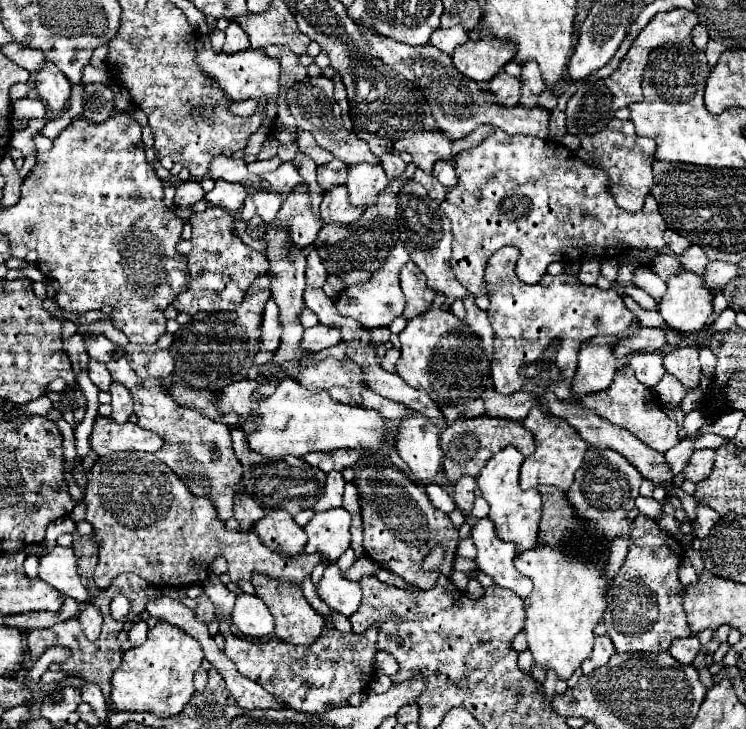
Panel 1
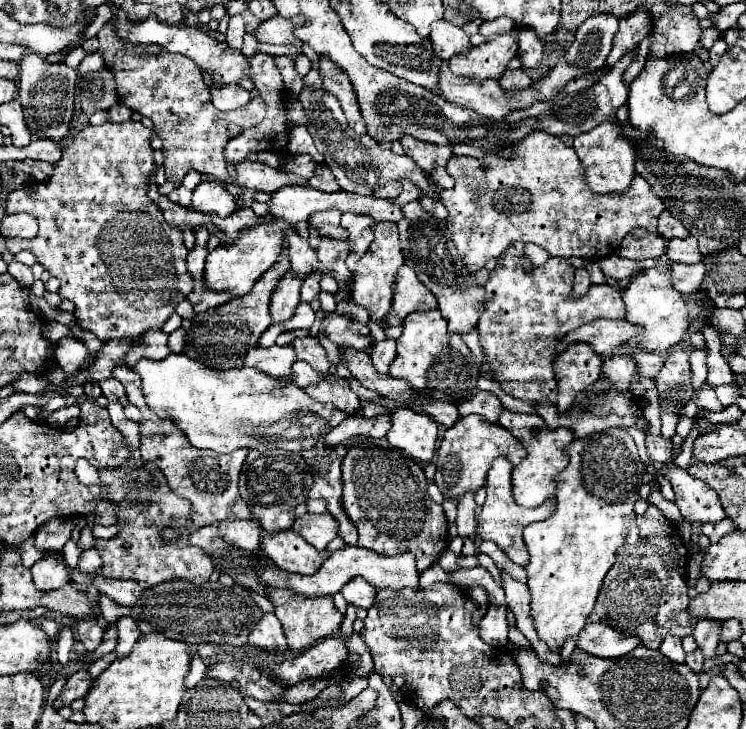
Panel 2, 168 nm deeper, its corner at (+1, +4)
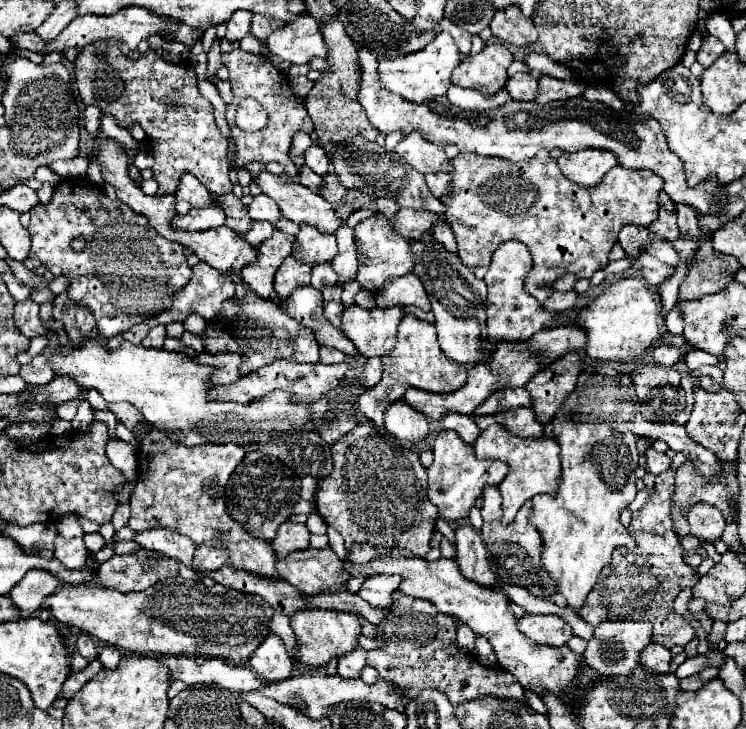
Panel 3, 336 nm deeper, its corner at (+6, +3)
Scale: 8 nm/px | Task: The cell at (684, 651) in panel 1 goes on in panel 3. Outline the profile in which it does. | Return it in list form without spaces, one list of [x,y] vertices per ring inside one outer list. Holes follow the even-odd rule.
[[[652,642],[642,652],[640,664],[656,674],[664,674],[664,672],[670,672],[670,660],[672,660],[672,652],[666,646]]]

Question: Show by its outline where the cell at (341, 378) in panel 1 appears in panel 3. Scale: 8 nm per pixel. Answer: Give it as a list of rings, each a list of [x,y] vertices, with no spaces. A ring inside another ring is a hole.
[[[202,352],[196,356],[196,360],[200,364],[208,364],[208,366],[216,368],[216,372],[212,374],[214,384],[232,384],[244,376],[244,374],[240,374],[240,364],[242,364],[240,354],[232,354],[232,352],[208,354],[208,352]]]

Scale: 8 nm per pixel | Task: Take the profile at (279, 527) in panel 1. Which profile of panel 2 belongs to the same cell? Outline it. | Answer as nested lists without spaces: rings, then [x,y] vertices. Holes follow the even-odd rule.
[[[293,529],[265,535],[261,549],[279,569],[299,575],[313,575],[315,569],[319,569],[331,555],[329,551],[319,553],[315,547],[307,545],[307,541],[303,541],[303,537],[299,537]]]

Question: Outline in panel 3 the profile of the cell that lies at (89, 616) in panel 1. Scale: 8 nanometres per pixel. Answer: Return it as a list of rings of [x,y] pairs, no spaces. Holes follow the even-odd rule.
[[[80,634],[80,636],[76,638],[76,648],[78,648],[78,652],[80,652],[88,662],[92,662],[92,660],[98,656],[94,638],[92,638],[90,634]]]

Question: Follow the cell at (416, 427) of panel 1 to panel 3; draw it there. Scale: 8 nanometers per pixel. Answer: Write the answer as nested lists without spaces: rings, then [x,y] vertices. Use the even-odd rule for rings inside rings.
[[[394,402],[384,414],[386,432],[404,444],[418,444],[428,438],[428,418],[404,402]]]

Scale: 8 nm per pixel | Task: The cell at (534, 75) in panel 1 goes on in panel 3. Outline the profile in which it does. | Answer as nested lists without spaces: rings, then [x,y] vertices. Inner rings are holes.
[[[516,6],[498,10],[490,22],[490,29],[494,37],[520,48],[534,44],[538,38],[532,20],[524,18]]]

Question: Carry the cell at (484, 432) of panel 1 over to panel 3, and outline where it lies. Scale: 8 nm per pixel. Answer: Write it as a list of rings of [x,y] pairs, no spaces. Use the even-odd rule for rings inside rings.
[[[442,430],[434,440],[434,462],[428,468],[428,498],[438,506],[440,516],[448,522],[458,522],[468,516],[468,510],[474,506],[476,498],[482,496],[482,488],[492,484],[498,486],[510,466],[498,460],[480,460],[474,454],[474,444],[466,444],[456,432]]]

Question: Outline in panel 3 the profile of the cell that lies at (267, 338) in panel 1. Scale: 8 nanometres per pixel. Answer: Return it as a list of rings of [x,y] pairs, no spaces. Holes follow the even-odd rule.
[[[294,256],[286,258],[286,262],[282,262],[274,278],[274,288],[280,300],[288,298],[298,286],[306,286],[306,284],[310,284],[310,266],[296,262]]]

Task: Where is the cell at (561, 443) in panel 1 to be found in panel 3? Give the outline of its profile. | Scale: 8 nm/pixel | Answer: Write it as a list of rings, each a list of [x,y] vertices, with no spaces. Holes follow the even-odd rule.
[[[492,424],[490,428],[486,428],[476,444],[474,444],[476,456],[478,458],[498,458],[502,462],[508,462],[510,472],[508,476],[500,482],[500,492],[502,492],[502,522],[510,524],[516,516],[516,512],[520,510],[520,506],[534,498],[536,494],[554,494],[558,478],[560,478],[560,446],[554,438],[518,438],[514,434],[510,434],[510,430],[506,430],[504,426]]]

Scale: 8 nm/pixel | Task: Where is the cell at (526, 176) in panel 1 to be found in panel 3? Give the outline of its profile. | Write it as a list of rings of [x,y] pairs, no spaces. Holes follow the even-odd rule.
[[[540,150],[538,156],[524,162],[506,162],[502,158],[486,158],[472,152],[460,152],[452,160],[452,166],[452,190],[450,194],[446,194],[446,198],[440,200],[448,208],[444,216],[456,236],[456,254],[460,256],[464,266],[488,266],[494,250],[502,242],[524,242],[534,260],[534,270],[526,278],[526,288],[538,302],[544,302],[554,292],[552,284],[560,278],[560,274],[574,272],[578,278],[590,278],[598,268],[604,268],[622,226],[648,226],[650,222],[654,222],[658,218],[658,194],[664,186],[664,180],[650,170],[626,170],[622,166],[616,166],[596,188],[584,188],[570,182],[546,150]]]

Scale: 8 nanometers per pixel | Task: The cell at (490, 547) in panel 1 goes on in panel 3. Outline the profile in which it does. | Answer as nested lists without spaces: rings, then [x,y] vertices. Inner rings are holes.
[[[526,612],[522,618],[518,618],[518,630],[540,646],[564,646],[572,638],[572,628],[560,616]]]

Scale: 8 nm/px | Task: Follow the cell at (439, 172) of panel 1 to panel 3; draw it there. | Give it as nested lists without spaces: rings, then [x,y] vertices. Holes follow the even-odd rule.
[[[444,172],[428,173],[425,175],[427,186],[436,198],[440,198],[440,196],[450,192],[451,179],[450,174]]]

